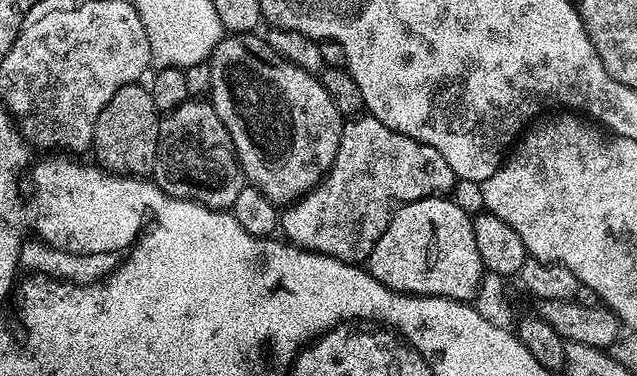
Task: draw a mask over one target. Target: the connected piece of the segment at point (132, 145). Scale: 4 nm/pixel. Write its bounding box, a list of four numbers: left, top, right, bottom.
[91,83,160,177]

